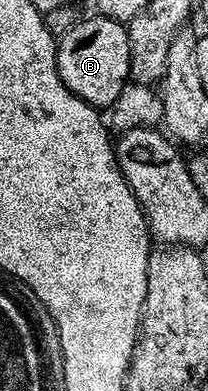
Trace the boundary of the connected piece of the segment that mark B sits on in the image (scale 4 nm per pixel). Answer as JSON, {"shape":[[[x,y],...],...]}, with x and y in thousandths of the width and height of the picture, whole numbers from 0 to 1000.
{"shape":[[[500,43],[462,46],[394,46],[389,56],[361,64],[361,74],[341,74],[341,84],[288,92],[274,113],[274,174],[284,197],[341,238],[361,238],[442,274],[524,279],[538,276],[601,215],[620,210],[620,82],[606,61],[558,59],[543,49]]]}

